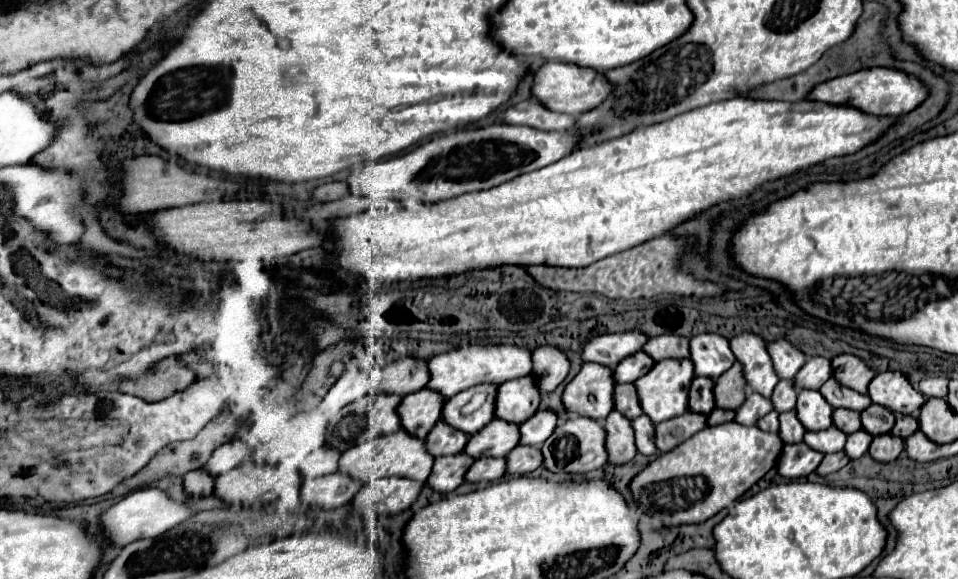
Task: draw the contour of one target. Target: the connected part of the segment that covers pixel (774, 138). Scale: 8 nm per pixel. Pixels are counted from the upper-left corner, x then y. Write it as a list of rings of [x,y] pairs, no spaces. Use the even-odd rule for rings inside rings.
[[[737,96],[721,102],[713,102],[683,114],[677,114],[671,120],[651,124],[637,128],[629,134],[623,134],[613,140],[605,140],[603,144],[595,144],[589,148],[575,150],[573,154],[565,156],[565,160],[557,160],[557,164],[549,164],[537,172],[529,172],[527,176],[517,176],[517,180],[509,180],[509,184],[501,184],[489,192],[473,192],[469,196],[459,196],[453,200],[443,200],[435,202],[431,206],[423,208],[413,208],[413,210],[399,210],[399,212],[389,212],[389,210],[365,210],[361,214],[341,218],[333,222],[335,232],[339,234],[339,252],[337,252],[337,264],[351,272],[359,272],[367,278],[371,286],[377,286],[381,282],[399,282],[399,280],[409,280],[409,278],[435,278],[435,276],[451,276],[459,274],[465,270],[475,270],[475,268],[491,268],[491,266],[501,266],[501,264],[547,264],[547,266],[565,266],[565,268],[581,268],[589,266],[605,256],[619,254],[625,250],[631,250],[647,240],[653,240],[671,228],[695,218],[697,214],[705,212],[707,208],[713,208],[721,202],[737,200],[751,196],[757,188],[761,188],[765,182],[775,182],[783,176],[791,176],[795,172],[807,170],[815,164],[821,164],[829,158],[839,158],[847,154],[855,154],[863,150],[869,144],[875,144],[887,130],[891,130],[897,124],[897,118],[893,116],[871,116],[859,108],[853,106],[835,106],[827,102],[815,102],[815,100],[799,100],[799,102],[785,102],[785,100],[757,100],[751,96]]]

